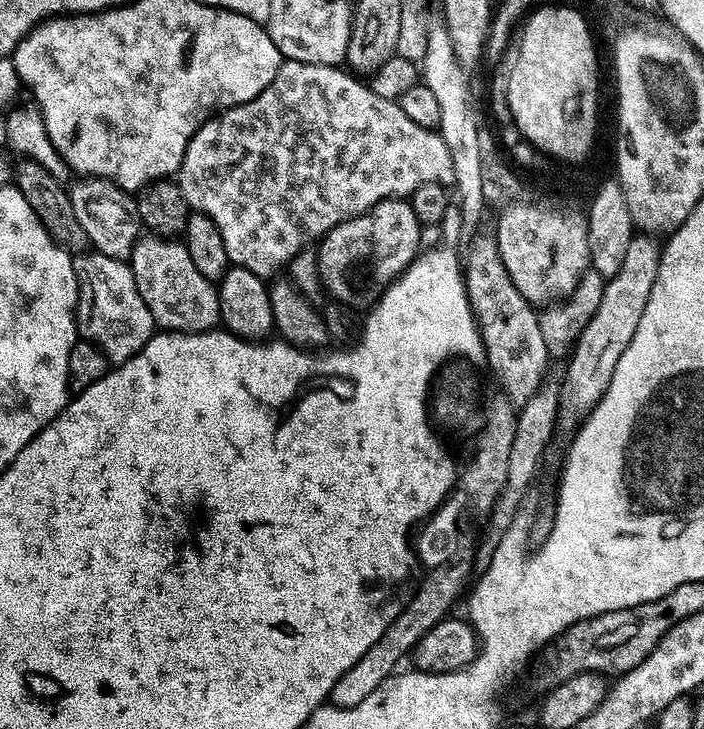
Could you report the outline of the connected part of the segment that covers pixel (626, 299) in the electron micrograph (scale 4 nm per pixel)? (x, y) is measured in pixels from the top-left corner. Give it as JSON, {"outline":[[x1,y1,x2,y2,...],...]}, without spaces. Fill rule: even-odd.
{"outline":[[648,234,633,235,618,272,605,281,602,301,596,314,592,316,592,320,573,345,570,354,572,358,560,383,555,428,555,433,559,437,562,435,568,438,575,435,577,428,586,421,594,406,604,397,606,389,609,388,610,378,614,374,614,366,625,353,638,323,641,322,660,265,662,250,659,243,656,244,653,240,655,239]]}

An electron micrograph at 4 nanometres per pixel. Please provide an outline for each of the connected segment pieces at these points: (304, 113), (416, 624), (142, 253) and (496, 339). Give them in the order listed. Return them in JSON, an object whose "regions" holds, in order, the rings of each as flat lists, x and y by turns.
{"regions":[[[284,60,274,82,270,82,270,86,266,86,266,90,262,90,258,98,224,109,211,120,207,120,194,134,194,138,190,138,178,173,182,198,186,198,192,212,204,212,214,222,214,226,218,226,218,234,222,234,222,242,226,242,226,254,235,267,250,270,261,278,275,277,279,268,280,271,287,269,289,262,301,250,315,245,331,228,370,211,378,202,411,197,412,192,418,190,418,186,426,186,426,182,455,185,450,150,446,148,446,142,440,137,439,131,418,126,418,122,410,122,410,118,402,114,397,101,378,98,371,86,360,80,363,79,335,64,307,64,297,60]],[[434,568,422,580,417,583,414,595,404,605,403,612,397,616,396,621,392,623,382,634,382,638,358,661,334,686,330,697,331,703,338,708,349,708,358,706,362,698,366,698,375,688,381,687,397,671,396,663,404,655,411,653,415,649,417,642,425,636,435,624,445,619,444,612,450,607,454,600,459,596,462,590,461,582,452,578,452,572,448,568]],[[141,235,132,251,130,263,138,294,142,294,142,302,146,302,157,329,168,334,210,332,221,323,217,285,198,274,194,262,190,262,188,247,179,239]],[[477,231,468,244,467,256,462,262,464,274,464,289,468,292,468,301,472,307,472,315,476,317,476,327,480,329,479,343,485,346,485,358,487,360,487,371,496,375,499,391,512,401,513,405,524,405,527,400,539,390,539,386,546,379,550,357,542,338,542,331,539,330,537,309,527,300,518,294,518,286,510,282,510,274,506,274,506,266,502,266,502,254,498,254,498,242,491,231]]]}

